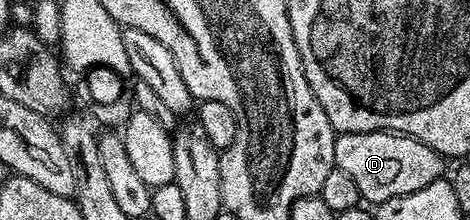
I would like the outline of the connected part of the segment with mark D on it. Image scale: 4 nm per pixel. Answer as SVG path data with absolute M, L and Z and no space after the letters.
M391 131L344 135L336 142L338 168L346 171L365 202L379 203L404 197L441 180L445 158L414 137Z

